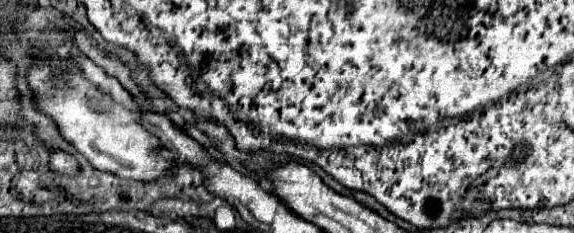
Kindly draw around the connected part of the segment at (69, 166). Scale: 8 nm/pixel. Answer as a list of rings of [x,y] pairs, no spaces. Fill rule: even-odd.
[[[54,152],[50,158],[50,168],[56,172],[64,172],[68,176],[74,176],[76,160],[74,160],[74,156],[70,156],[66,152]]]

